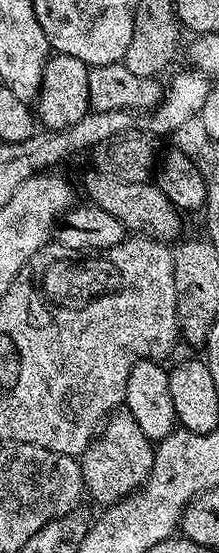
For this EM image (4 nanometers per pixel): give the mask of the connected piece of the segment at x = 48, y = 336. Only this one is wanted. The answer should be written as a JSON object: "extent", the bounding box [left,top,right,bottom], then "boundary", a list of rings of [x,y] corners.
{"extent":[16,235,179,457],"boundary":[[[135,235],[106,249],[106,253],[116,268],[120,266],[126,280],[126,300],[118,300],[120,308],[116,306],[114,294],[110,294],[110,290],[94,292],[90,296],[86,294],[86,298],[82,298],[82,304],[58,304],[54,308],[60,310],[60,322],[54,324],[56,328],[44,328],[40,330],[40,336],[32,336],[32,340],[24,338],[20,348],[26,350],[22,350],[22,356],[16,358],[22,358],[22,370],[30,372],[28,376],[24,376],[22,398],[16,398],[30,400],[32,404],[30,408],[34,430],[32,436],[28,436],[28,444],[44,446],[53,452],[61,452],[63,456],[81,457],[89,447],[100,421],[115,407],[113,404],[117,400],[119,402],[123,399],[130,365],[136,357],[162,358],[158,356],[168,355],[174,344],[174,336],[176,340],[179,335],[173,251],[163,241]]]}

